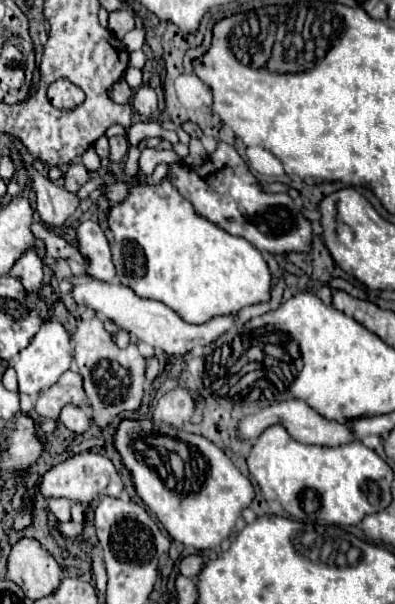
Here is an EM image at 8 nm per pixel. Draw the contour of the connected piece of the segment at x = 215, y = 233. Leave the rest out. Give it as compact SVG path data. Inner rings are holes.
M141 171L129 177L127 181L135 187L131 187L129 195L121 203L115 203L107 209L109 247L121 285L131 287L139 297L165 303L187 323L205 323L211 317L235 313L247 305L269 299L269 267L261 253L247 239L231 235L221 227L215 227L215 223L209 219L197 215L191 207L191 201L183 199L183 195L179 195L177 187L167 177L163 177L157 185L139 183L141 177Z

